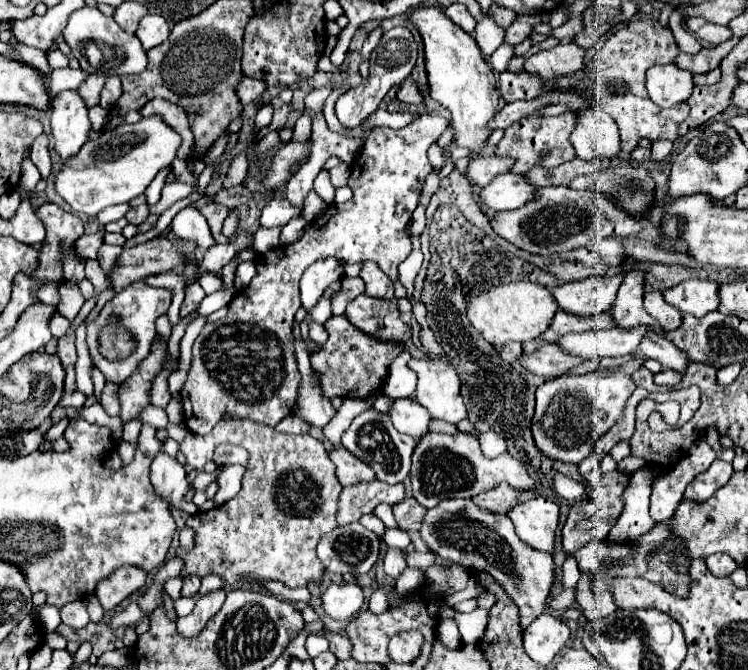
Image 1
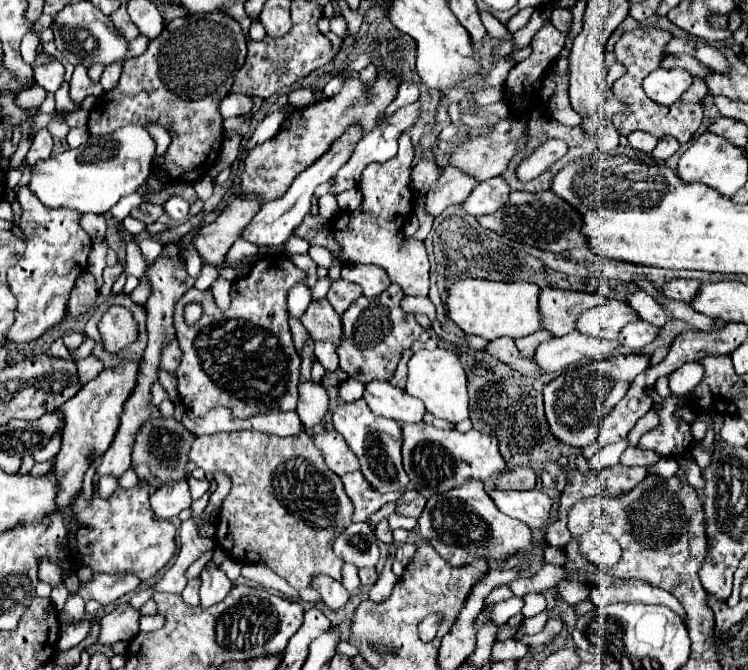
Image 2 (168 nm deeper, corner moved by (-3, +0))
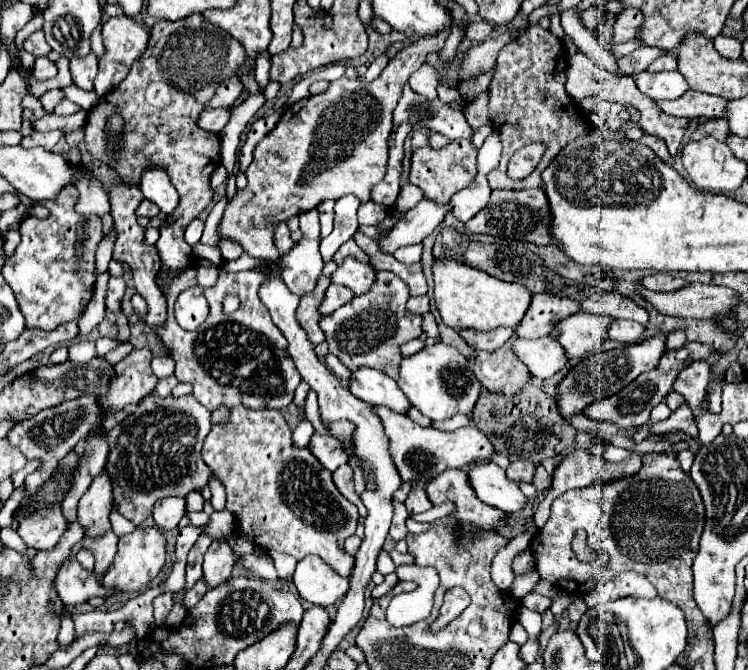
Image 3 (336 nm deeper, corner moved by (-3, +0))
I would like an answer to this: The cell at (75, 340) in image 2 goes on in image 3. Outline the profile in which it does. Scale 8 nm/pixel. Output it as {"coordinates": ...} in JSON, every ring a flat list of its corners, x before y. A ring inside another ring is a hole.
{"coordinates":[[82,339,82,341,74,343,74,345,70,345,68,351,70,351,68,359,74,361,74,363,86,363,96,355,96,347,94,347,92,339]]}

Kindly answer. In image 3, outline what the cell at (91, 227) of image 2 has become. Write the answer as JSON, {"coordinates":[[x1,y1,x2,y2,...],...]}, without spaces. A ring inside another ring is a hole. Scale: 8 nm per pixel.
{"coordinates":[[92,175,80,179,76,183,76,189,80,191,78,203,76,203,76,211,80,215,106,215,110,213,110,203,108,203,108,195,102,187,100,181,96,181]]}

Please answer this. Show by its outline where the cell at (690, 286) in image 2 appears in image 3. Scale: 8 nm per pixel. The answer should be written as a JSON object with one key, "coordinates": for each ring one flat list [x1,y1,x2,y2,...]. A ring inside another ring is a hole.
{"coordinates":[[654,273,642,279,642,285,650,291,660,291,660,293,668,293,668,291,678,291,680,287,686,285,684,279,680,277,672,277,668,273]]}

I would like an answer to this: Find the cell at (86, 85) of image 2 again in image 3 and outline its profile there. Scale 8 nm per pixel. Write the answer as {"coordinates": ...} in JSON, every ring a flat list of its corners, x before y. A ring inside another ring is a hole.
{"coordinates":[[94,53,86,55,84,59,70,59,70,71,72,71,72,81,76,87,84,91,94,89,94,77,98,73,98,59]]}

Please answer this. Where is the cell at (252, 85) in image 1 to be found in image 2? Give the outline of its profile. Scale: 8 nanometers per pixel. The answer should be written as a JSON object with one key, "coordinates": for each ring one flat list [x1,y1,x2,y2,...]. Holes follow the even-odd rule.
{"coordinates":[[226,95,222,101,220,101,220,117,222,119,230,119,230,117,238,117,238,115,246,115,252,111,252,101,248,95]]}

